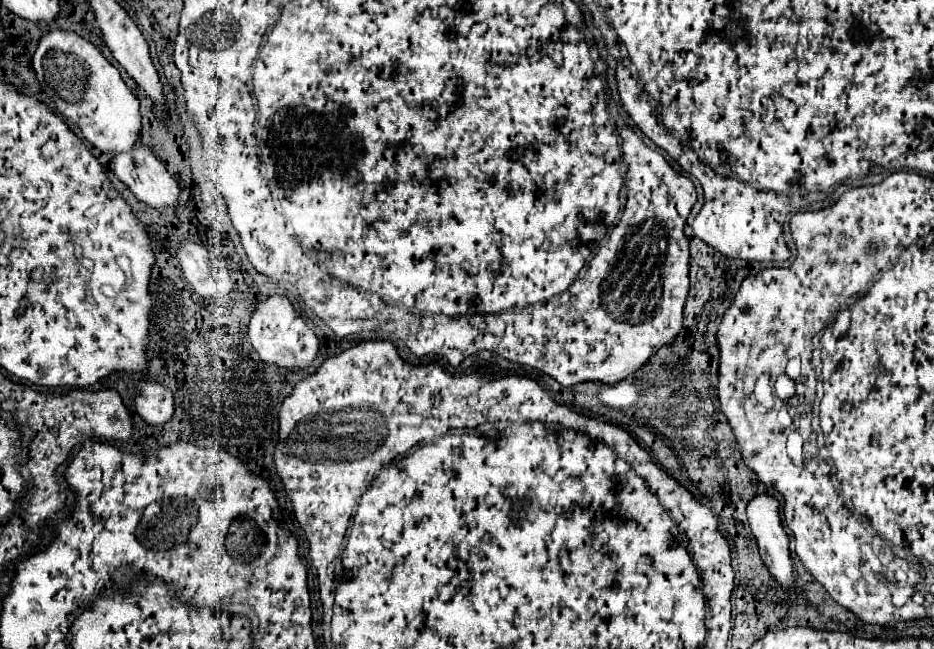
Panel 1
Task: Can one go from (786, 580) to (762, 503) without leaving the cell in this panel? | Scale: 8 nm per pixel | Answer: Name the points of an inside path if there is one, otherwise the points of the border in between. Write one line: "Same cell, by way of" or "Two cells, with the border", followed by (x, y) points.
Same cell, by way of (778, 558)

